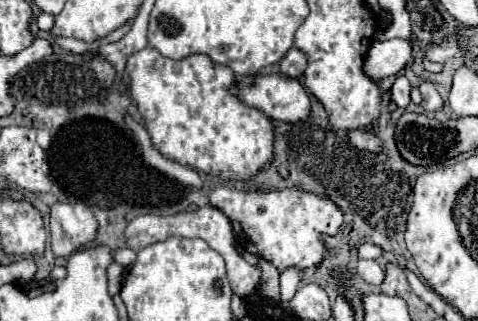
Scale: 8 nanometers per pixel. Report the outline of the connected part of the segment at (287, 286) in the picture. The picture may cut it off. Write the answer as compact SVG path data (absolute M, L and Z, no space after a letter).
M297 266L283 270L283 274L281 274L281 300L283 302L289 302L295 296L297 284L301 282L301 278L303 278L303 270Z

